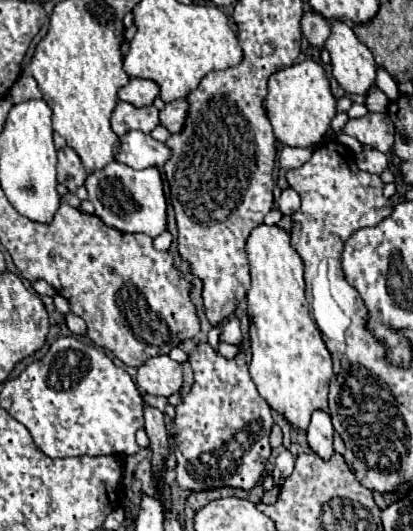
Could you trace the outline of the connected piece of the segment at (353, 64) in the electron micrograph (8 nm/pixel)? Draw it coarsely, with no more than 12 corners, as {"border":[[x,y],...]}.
{"border":[[332,22],[332,74],[348,94],[368,96],[376,62],[354,30]]}

